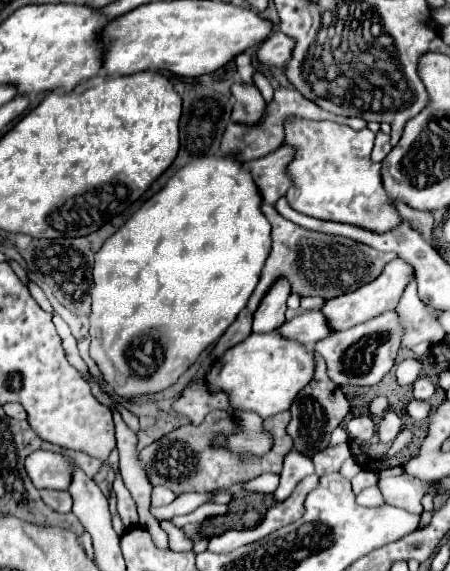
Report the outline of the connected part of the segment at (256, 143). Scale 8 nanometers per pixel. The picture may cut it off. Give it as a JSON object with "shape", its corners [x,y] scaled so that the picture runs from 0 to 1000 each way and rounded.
{"shape":[[[616,154],[607,165],[607,175],[593,179],[584,207],[576,217],[509,217],[500,235],[496,235],[496,249],[491,249],[491,266],[496,270],[536,270],[540,280],[558,280],[558,277],[584,277],[584,270],[602,270],[602,263],[616,263],[629,252],[633,242],[633,214],[638,207],[682,207],[682,210],[740,210],[753,217],[771,217],[789,228],[802,228],[816,221],[811,210],[802,207],[762,207],[749,200],[736,200],[718,189],[709,189],[700,179],[673,172],[660,158],[642,158],[642,154]]]}

